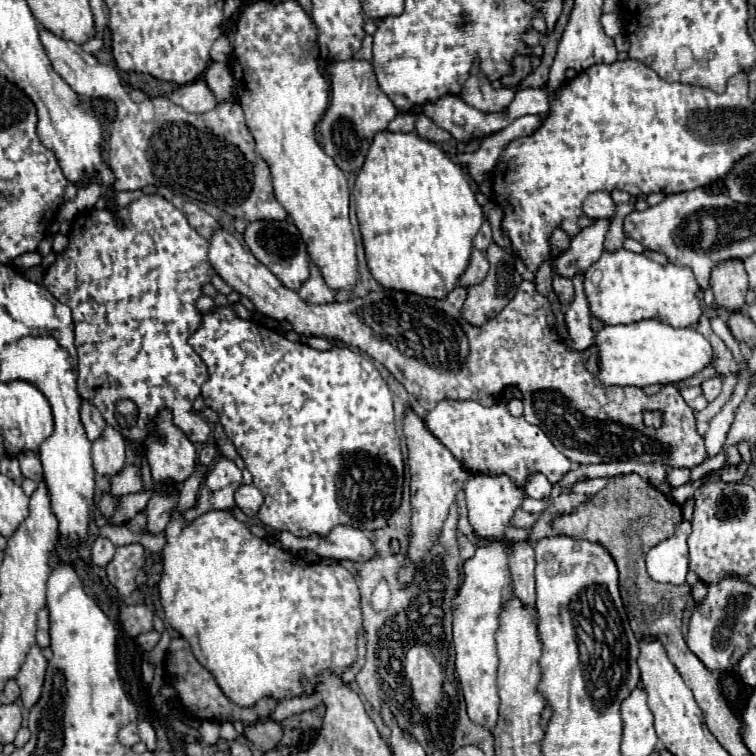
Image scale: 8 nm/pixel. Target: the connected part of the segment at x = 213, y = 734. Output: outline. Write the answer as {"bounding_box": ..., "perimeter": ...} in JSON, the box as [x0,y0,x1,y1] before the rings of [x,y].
{"bounding_box":[198,720,220,746],"perimeter":[[[210,720],[200,722],[200,728],[198,728],[198,732],[200,732],[200,740],[202,740],[204,744],[208,744],[208,746],[218,744],[218,742],[220,742],[220,734],[218,734],[218,730],[220,730],[220,724],[218,724],[218,722],[210,722]]]}

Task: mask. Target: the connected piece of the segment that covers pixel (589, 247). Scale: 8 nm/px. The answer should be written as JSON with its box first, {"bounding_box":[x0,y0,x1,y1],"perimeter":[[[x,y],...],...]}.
{"bounding_box":[554,220,610,278],"perimeter":[[[596,220],[594,226],[582,228],[572,240],[568,250],[554,258],[554,270],[558,276],[574,278],[586,272],[604,250],[604,236],[610,228],[610,220]]]}

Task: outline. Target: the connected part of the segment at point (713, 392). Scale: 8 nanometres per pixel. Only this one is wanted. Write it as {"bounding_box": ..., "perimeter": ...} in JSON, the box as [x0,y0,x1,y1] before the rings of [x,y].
{"bounding_box":[702,374,722,402],"perimeter":[[[720,374],[702,382],[702,390],[704,390],[704,396],[708,398],[708,402],[712,402],[720,394],[720,388],[722,388],[722,376]]]}

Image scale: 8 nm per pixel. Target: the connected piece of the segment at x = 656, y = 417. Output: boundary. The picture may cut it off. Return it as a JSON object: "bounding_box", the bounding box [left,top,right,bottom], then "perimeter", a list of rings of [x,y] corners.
{"bounding_box":[642,410,662,428],"perimeter":[[[646,410],[642,412],[642,418],[644,418],[644,424],[646,426],[652,426],[652,428],[660,428],[662,426],[662,412],[660,410]]]}

